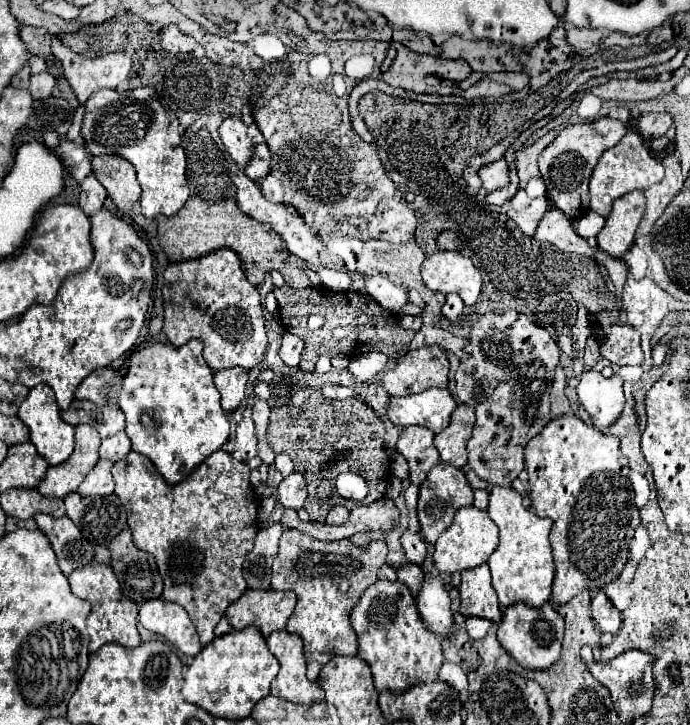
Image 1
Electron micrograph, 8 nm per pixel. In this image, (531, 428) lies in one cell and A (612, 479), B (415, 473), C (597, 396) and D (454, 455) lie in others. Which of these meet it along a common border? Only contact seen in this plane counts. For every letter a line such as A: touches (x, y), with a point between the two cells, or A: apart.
A: touches (532, 438)
B: apart
C: apart
D: touches (472, 431)

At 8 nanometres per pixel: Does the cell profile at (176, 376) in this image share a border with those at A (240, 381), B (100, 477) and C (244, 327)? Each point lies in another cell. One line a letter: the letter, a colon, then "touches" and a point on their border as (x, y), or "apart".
A: touches (216, 388)
B: apart
C: touches (202, 350)

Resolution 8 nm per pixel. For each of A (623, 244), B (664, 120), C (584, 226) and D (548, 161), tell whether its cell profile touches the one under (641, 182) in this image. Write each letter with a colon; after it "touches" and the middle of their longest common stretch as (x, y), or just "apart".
A: touches (621, 196)
B: touches (641, 135)
C: touches (597, 213)
D: touches (597, 162)

